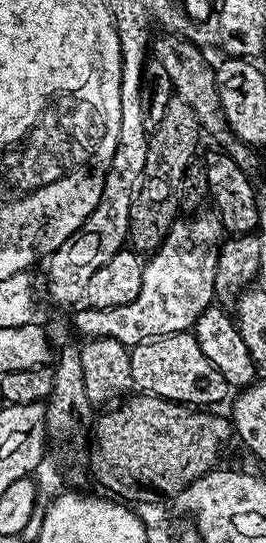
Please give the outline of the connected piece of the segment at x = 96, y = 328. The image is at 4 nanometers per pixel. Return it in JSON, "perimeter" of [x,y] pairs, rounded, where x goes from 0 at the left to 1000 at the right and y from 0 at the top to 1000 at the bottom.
{"perimeter":[[[771,390],[695,396],[650,409],[586,466],[534,486],[538,521],[523,521],[523,543],[492,558],[429,569],[305,565],[286,571],[274,606],[305,624],[432,624],[496,639],[613,617],[722,608],[748,580],[805,560],[816,466],[838,449],[831,405],[812,390]]]}

